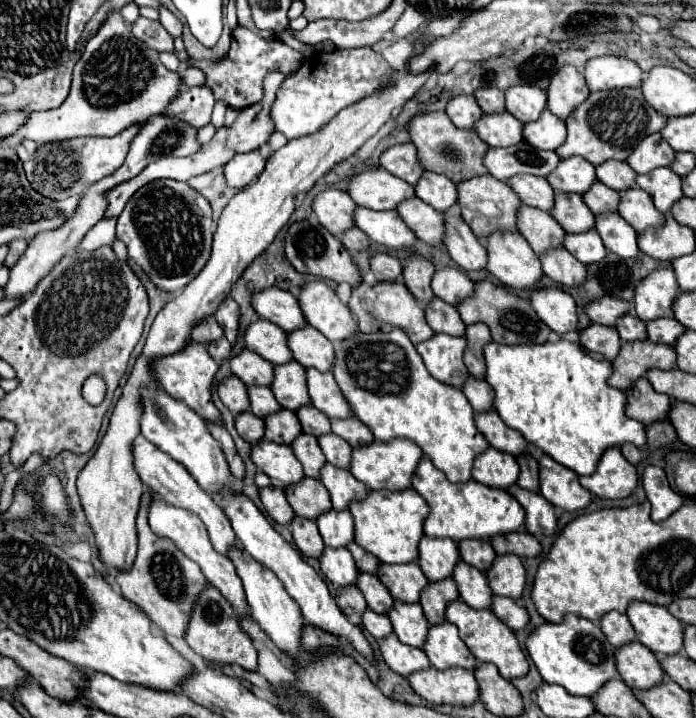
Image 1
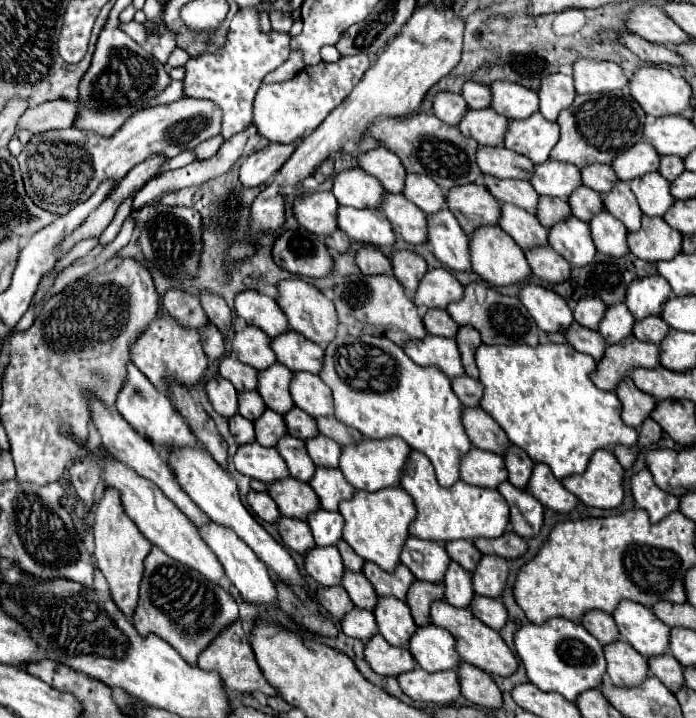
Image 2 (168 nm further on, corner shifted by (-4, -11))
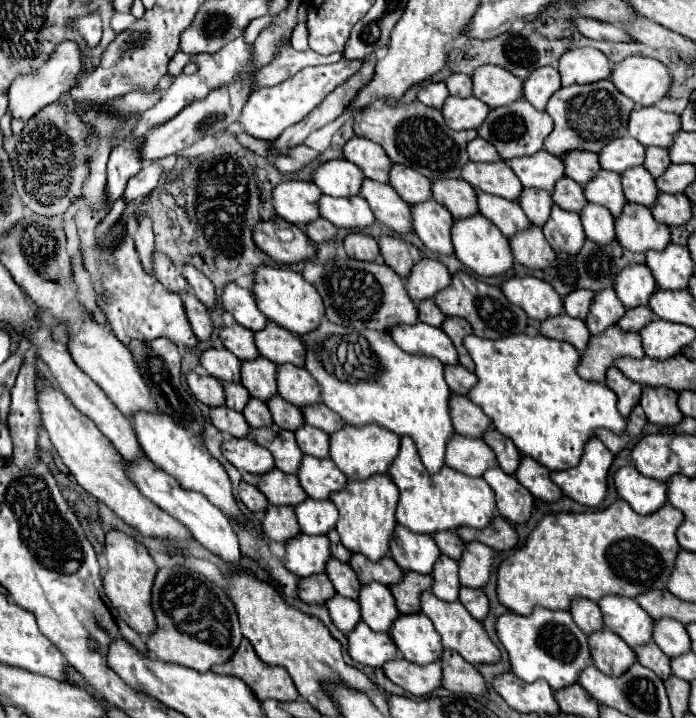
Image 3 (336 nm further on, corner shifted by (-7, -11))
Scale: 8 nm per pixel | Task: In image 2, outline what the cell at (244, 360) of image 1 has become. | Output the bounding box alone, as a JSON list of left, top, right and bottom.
[219,358,259,392]

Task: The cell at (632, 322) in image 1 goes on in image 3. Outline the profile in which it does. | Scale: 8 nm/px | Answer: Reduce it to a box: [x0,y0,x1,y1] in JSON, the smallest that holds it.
[586,288,626,334]

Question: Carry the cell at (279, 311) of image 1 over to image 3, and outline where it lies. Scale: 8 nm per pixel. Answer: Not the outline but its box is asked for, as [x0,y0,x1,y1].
[220,282,268,332]

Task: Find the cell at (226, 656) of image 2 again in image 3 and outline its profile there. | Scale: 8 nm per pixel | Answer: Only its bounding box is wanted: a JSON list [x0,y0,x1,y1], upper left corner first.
[212,640,300,702]

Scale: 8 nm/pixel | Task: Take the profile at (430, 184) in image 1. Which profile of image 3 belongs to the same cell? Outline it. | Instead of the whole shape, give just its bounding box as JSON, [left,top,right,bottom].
[388,164,432,204]

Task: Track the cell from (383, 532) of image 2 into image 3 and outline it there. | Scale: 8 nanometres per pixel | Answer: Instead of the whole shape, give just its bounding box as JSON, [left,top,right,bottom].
[330,474,398,560]

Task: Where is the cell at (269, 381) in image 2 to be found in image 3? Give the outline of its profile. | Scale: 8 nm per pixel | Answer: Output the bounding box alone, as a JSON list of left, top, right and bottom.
[240,356,276,400]

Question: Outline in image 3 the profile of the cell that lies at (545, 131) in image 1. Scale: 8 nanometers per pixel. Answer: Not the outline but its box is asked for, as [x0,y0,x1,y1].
[478,98,552,160]

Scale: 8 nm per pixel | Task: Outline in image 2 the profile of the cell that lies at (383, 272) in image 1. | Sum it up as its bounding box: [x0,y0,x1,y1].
[357,246,393,276]

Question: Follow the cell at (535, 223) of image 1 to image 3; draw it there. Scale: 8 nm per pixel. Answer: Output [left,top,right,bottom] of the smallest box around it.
[476,190,530,238]

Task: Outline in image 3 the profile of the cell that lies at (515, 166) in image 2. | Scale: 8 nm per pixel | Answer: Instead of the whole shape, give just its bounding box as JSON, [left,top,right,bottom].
[466,138,500,162]

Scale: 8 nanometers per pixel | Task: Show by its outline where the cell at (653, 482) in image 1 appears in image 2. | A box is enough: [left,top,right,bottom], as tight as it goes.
[631,470,679,524]

